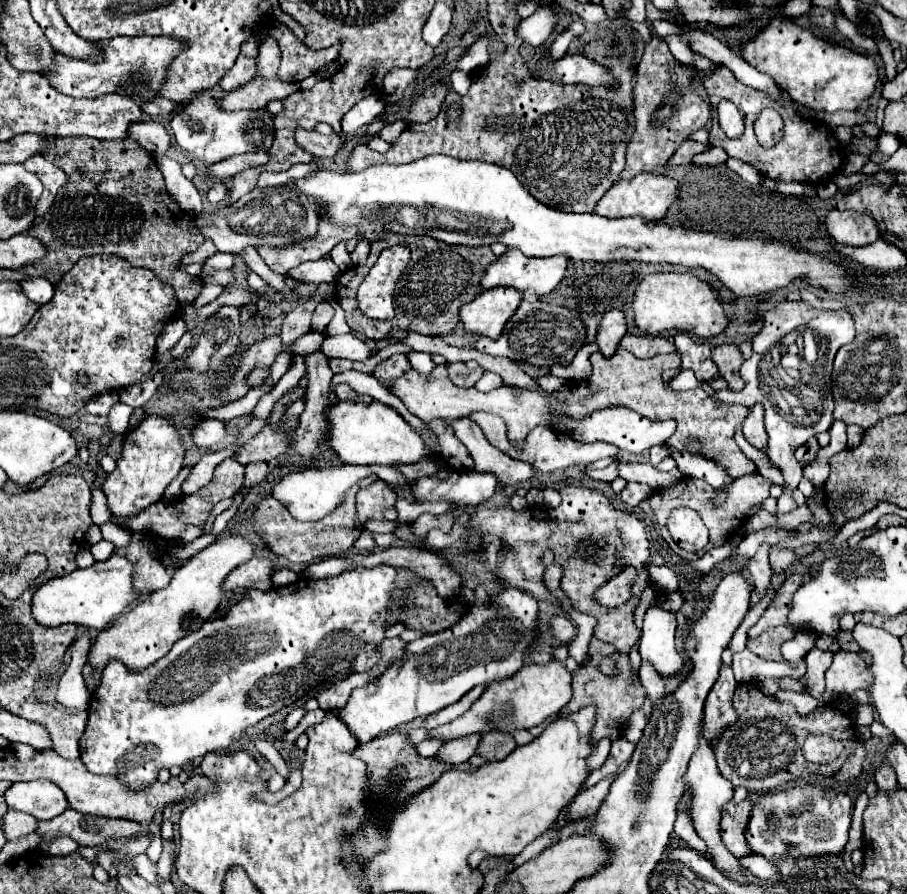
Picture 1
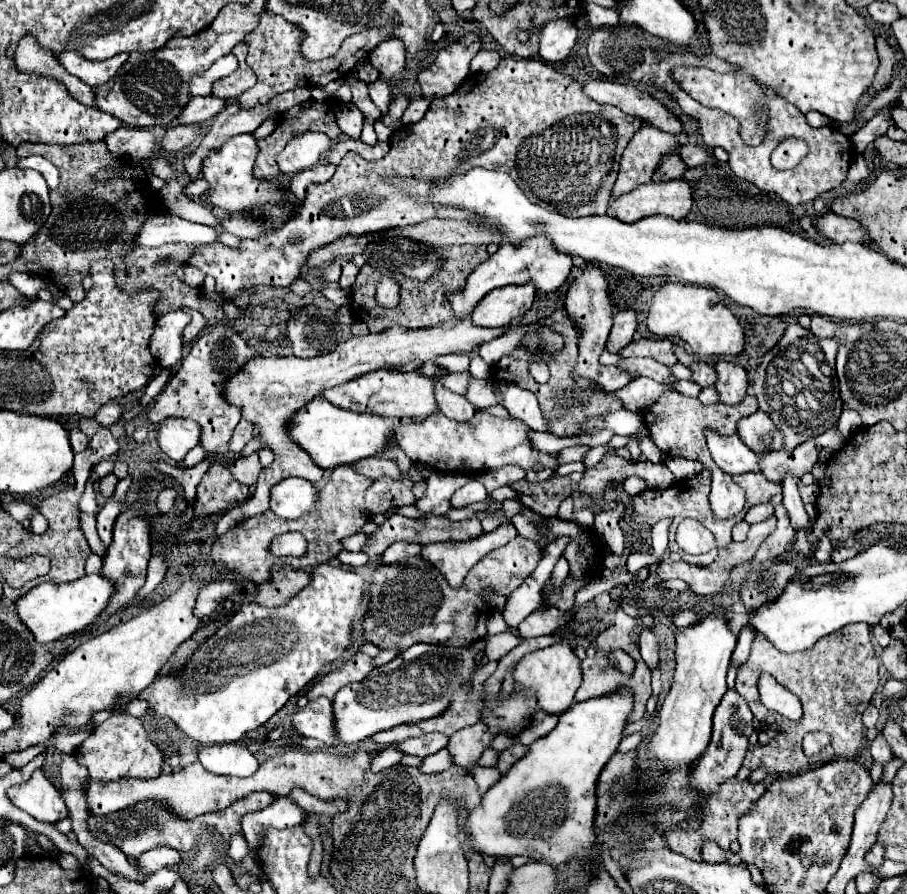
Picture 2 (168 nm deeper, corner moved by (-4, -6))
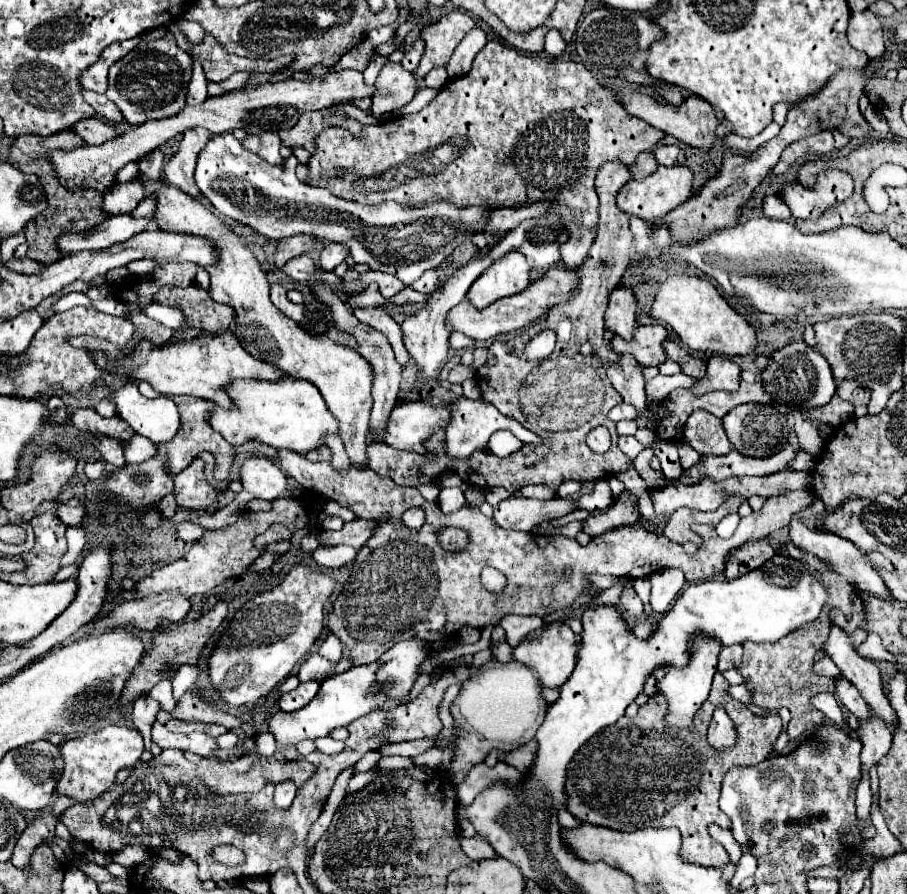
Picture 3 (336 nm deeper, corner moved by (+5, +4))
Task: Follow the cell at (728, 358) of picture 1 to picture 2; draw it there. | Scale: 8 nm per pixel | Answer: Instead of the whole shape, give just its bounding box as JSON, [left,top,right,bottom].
[716,362,748,404]

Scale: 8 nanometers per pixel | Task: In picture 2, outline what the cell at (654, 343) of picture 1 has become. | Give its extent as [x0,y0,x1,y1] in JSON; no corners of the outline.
[622,338,678,366]

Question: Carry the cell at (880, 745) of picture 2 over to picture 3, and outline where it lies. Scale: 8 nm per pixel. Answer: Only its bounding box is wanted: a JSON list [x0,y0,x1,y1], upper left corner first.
[835,676,867,720]

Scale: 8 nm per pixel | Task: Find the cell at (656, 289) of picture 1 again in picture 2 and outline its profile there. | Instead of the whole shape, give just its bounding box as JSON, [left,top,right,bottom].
[648,282,744,356]

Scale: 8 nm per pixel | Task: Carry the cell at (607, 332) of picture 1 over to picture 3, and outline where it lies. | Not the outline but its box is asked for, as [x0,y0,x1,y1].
[605,286,637,340]

